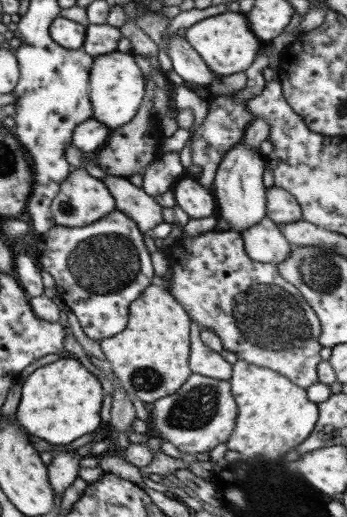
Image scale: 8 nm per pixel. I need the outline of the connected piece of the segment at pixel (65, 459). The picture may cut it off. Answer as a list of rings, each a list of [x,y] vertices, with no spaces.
[[[63,451],[57,454],[48,465],[48,479],[55,495],[64,494],[78,477],[79,460],[82,457],[74,451]]]

